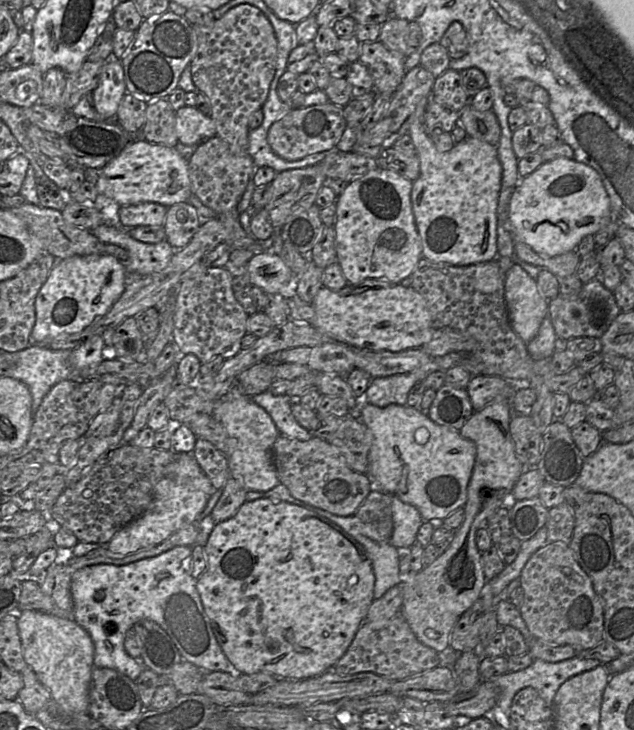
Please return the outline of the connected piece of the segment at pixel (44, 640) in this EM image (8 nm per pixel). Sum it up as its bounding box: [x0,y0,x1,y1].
[17,613,94,713]

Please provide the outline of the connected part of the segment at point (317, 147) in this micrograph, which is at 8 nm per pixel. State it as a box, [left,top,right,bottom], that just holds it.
[267,101,346,161]

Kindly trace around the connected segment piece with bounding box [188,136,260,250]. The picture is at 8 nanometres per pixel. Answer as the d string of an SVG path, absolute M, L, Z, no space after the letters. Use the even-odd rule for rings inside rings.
M218 136L200 142L188 162L192 194L195 194L203 205L214 210L217 219L229 230L230 250L248 249L252 244L260 241L246 234L240 224L238 211L238 204L249 180L254 178L257 168L249 153L235 155L228 142Z

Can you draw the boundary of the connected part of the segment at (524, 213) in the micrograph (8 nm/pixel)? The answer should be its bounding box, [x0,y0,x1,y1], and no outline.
[508,158,611,257]

